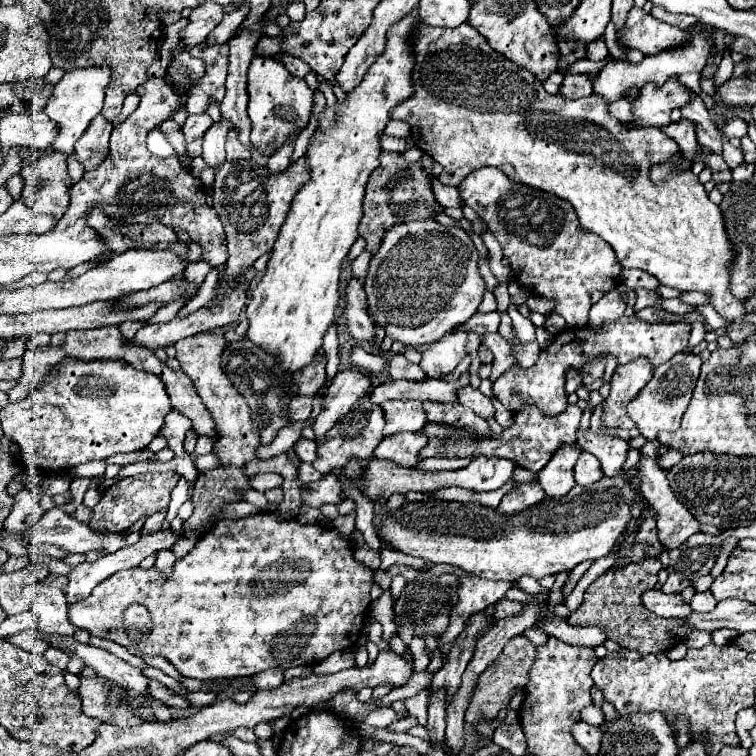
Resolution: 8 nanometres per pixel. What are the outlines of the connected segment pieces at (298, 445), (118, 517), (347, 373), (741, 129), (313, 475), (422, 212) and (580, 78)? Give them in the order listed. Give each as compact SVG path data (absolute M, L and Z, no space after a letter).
M302 436L295 443L296 455L302 462L313 462L317 459L317 445L314 441L304 439Z
M145 473L145 475L121 479L109 489L105 489L101 501L93 507L93 519L89 527L103 533L127 531L139 517L151 517L153 513L165 509L169 505L171 491L177 483L179 483L177 473Z
M357 367L339 371L325 395L325 407L313 425L317 443L321 443L325 433L339 421L339 417L343 417L347 411L351 411L351 407L357 403L357 399L361 399L369 391L371 391L369 375L365 375Z
M723 115L725 120L725 126L723 131L725 135L730 139L733 137L742 138L748 133L748 125L747 123L738 117L729 117Z
M301 463L301 465L299 465L297 475L299 475L299 485L307 485L307 483L311 483L311 481L315 481L315 479L321 479L321 477L323 477L319 471L315 471L315 469L313 469L313 465L311 465L311 463Z
M383 151L381 167L375 169L369 177L363 211L365 215L359 223L359 235L365 239L365 249L375 255L375 251L379 251L381 247L383 233L389 231L395 223L409 223L411 219L433 219L445 209L435 201L429 177L419 161L407 161L399 153Z
M565 75L559 93L567 99L579 99L579 97L589 97L591 87L593 83L589 81L587 75Z

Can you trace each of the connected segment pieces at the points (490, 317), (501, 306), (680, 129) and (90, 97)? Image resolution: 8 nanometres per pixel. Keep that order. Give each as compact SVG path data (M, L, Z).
M497 311L493 313L475 313L467 323L459 325L457 329L459 331L473 331L477 335L483 335L483 333L491 333L491 331L497 331L497 323L499 323L499 315Z
M499 282L497 287L494 289L493 294L497 300L497 310L501 313L507 310L509 303L511 302L510 295L508 292L508 282Z
M681 119L679 123L671 123L669 127L663 127L663 131L677 141L683 157L693 163L699 153L699 143L695 139L695 123L687 123L687 119Z
M101 65L101 67L83 67L83 69L71 69L63 75L63 79L55 85L55 91L51 93L45 113L49 115L49 119L57 121L57 125L61 127L57 139L55 139L55 149L71 155L73 147L77 143L77 139L87 131L89 123L101 113L103 109L103 99L105 99L105 87L109 83L111 77L111 67L109 65Z

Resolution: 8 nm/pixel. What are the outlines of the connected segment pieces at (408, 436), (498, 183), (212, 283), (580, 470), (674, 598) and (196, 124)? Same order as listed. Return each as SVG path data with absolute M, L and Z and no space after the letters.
M399 433L389 439L383 439L381 445L375 449L377 459L389 459L403 467L415 467L421 461L419 451L427 445L427 433Z
M497 167L473 171L459 185L461 199L489 227L501 243L503 255L509 259L513 277L533 293L555 303L557 313L567 321L567 327L577 329L587 325L591 309L591 291L607 293L617 287L623 267L617 265L615 251L599 235L583 231L571 203L513 183Z
M211 269L211 273L207 275L205 283L199 287L197 295L181 308L178 316L186 317L189 313L195 312L197 309L203 307L205 303L209 303L209 301L213 299L213 291L215 291L215 287L217 287L219 277L221 277L221 271L219 271L219 269Z
M583 451L575 465L575 481L579 485L591 485L591 483L599 481L601 477L603 477L603 471L601 471L601 465L595 459L595 455Z
M649 589L643 593L643 607L659 617L687 617L691 607L681 601L681 595L665 595L661 589Z
M203 113L203 115L191 115L185 121L185 125L181 127L183 129L183 135L185 135L185 143L191 143L191 141L203 137L205 131L211 127L211 123L213 121L211 121L211 117L207 113Z

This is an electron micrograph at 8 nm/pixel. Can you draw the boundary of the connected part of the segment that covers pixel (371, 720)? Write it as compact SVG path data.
M381 707L381 709L371 711L363 721L373 725L373 727L389 727L391 723L399 721L399 715L391 707Z

